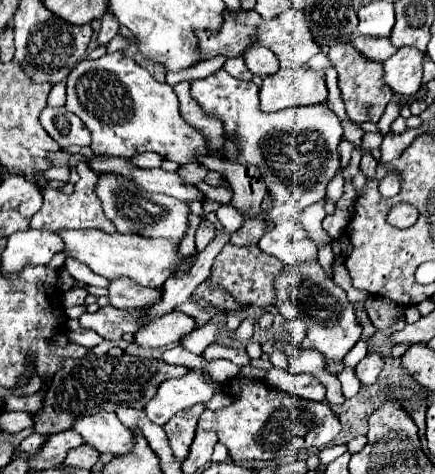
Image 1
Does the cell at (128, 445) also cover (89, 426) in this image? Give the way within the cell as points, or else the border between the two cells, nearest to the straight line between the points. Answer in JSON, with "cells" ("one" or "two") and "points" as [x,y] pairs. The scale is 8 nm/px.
{"cells":"one","points":[[120,447],[92,427]]}

